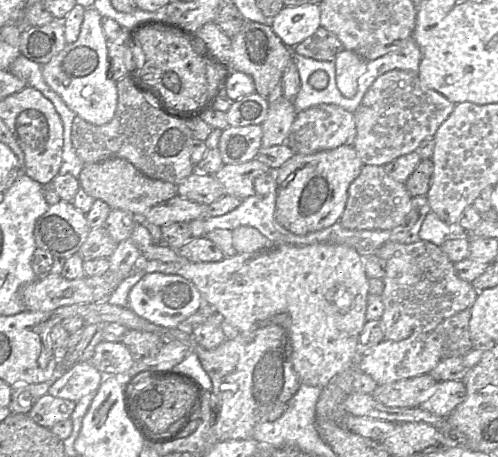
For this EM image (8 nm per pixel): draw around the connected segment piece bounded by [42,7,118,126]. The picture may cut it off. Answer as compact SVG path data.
M94 7L86 8L77 40L71 44L66 44L62 51L42 66L42 75L46 84L59 95L77 116L90 124L98 126L111 121L118 103L117 82L110 76L108 43L102 29L102 16Z

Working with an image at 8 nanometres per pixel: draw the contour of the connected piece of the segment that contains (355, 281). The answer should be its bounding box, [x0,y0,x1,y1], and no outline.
[133,243,369,388]

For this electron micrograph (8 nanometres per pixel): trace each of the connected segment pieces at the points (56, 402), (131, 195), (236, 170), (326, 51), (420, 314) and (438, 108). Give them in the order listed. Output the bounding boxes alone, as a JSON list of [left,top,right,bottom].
[[28,394,75,429],[78,158,178,219],[214,158,268,200],[292,26,343,61],[376,241,479,341],[354,69,456,166]]

